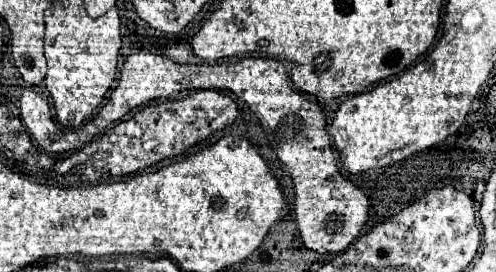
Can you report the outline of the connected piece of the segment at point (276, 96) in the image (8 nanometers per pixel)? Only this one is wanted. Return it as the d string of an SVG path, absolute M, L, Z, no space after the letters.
M140 50L128 56L120 80L112 90L108 102L100 108L96 118L92 118L84 128L76 132L64 132L60 126L56 126L49 101L31 88L25 88L20 98L20 118L22 124L28 128L30 136L44 152L62 154L92 142L96 136L100 136L114 122L122 120L134 108L158 98L172 98L188 90L234 92L256 114L278 160L286 166L286 170L292 176L294 212L306 248L318 254L338 254L356 240L356 236L360 234L368 218L368 198L360 188L356 188L340 174L336 166L334 150L330 146L330 136L326 132L324 114L318 110L318 104L314 100L304 98L296 90L296 86L288 76L288 68L282 60L242 58L234 64L222 62L222 64L190 66L190 64L176 64L164 56L150 54L148 50Z

